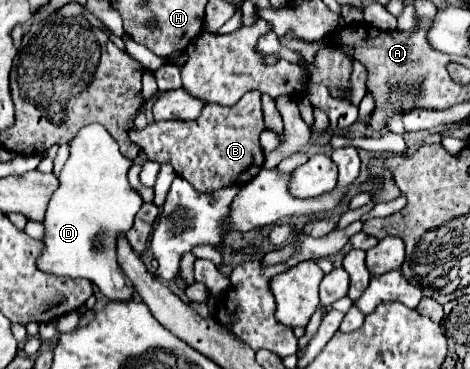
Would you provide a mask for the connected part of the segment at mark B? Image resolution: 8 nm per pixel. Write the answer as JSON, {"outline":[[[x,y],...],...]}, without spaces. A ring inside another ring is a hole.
{"outline":[[[247,92],[235,106],[205,104],[197,120],[153,122],[143,130],[131,130],[129,138],[137,142],[149,160],[171,164],[177,176],[185,178],[197,192],[213,194],[219,188],[249,182],[263,166],[259,134],[265,130],[261,112],[261,92]]]}

